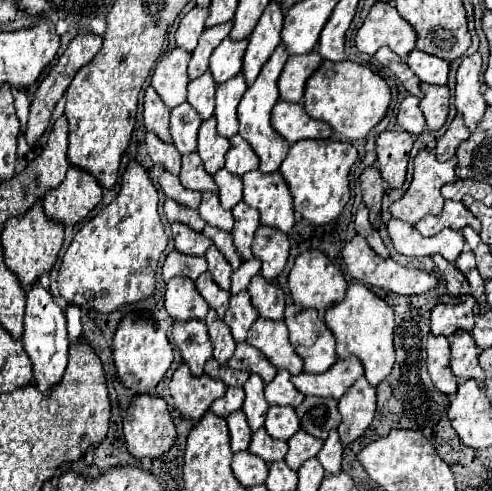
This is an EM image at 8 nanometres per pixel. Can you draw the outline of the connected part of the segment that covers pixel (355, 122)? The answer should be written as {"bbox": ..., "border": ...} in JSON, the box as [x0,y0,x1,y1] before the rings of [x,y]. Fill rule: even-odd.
{"bbox":[304,61,390,141],"border":[[[324,61],[322,67],[308,79],[304,91],[304,109],[312,119],[326,121],[336,133],[344,135],[350,141],[364,139],[372,127],[376,127],[390,105],[390,87],[388,83],[372,73],[368,67],[342,61],[330,63]]]}

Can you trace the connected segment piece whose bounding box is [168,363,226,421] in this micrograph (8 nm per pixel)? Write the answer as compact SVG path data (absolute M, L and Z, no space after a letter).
M182 363L174 371L168 389L176 409L182 415L190 417L192 421L198 421L210 409L212 401L222 397L222 393L226 391L226 385L208 375L200 375L200 377L192 375L188 365Z

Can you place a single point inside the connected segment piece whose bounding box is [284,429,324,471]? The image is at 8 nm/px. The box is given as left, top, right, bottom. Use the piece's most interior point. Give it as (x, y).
(302, 446)

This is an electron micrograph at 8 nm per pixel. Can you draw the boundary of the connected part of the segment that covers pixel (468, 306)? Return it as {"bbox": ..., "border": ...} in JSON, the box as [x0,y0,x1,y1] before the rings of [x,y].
{"bbox":[432,297,474,337],"border":[[[468,297],[464,303],[458,305],[436,305],[432,309],[432,333],[450,337],[460,329],[472,331],[474,327],[472,307],[474,307],[472,297]]]}

